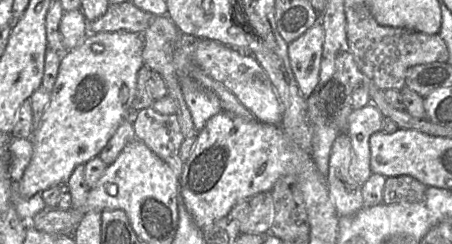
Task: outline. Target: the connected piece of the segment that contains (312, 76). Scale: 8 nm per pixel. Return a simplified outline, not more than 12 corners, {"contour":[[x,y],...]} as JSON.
{"contour":[[316,22],[288,44],[305,98],[319,82],[324,29]]}

